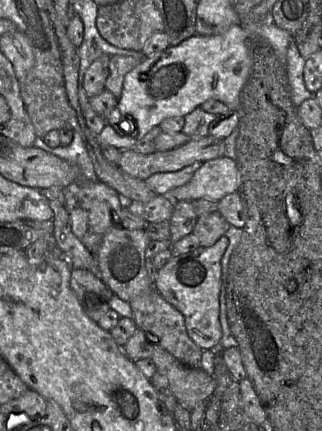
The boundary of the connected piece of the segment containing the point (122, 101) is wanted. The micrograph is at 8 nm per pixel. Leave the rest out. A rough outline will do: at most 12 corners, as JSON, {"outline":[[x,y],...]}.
{"outline":[[240,25],[194,35],[125,76],[121,128],[132,148],[209,99],[239,113],[253,66]]}

